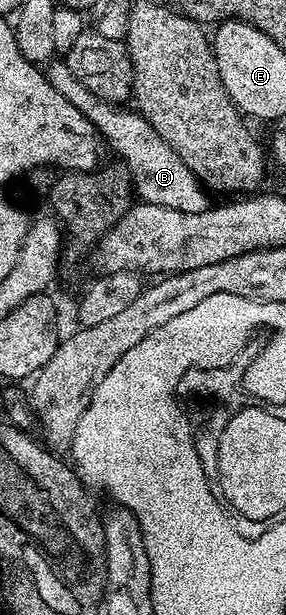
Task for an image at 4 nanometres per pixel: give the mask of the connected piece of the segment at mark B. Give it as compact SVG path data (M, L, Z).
M65 60L49 62L44 72L48 83L94 125L109 150L111 147L121 155L119 158L130 173L135 196L143 204L168 207L169 210L184 211L185 214L199 214L210 207L205 186L141 113L132 109L128 111L115 102L101 101L98 96L92 95L72 74Z

